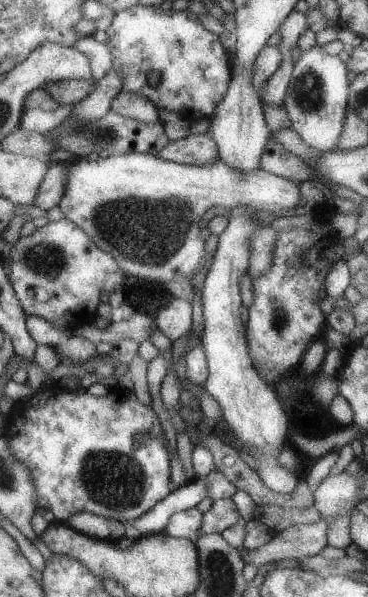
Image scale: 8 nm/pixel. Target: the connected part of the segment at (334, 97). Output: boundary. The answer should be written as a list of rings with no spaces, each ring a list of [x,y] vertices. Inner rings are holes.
[[[321,46],[302,52],[294,62],[291,86],[284,100],[290,127],[301,140],[318,151],[331,151],[338,146],[348,111],[349,72],[338,55],[327,54]]]

